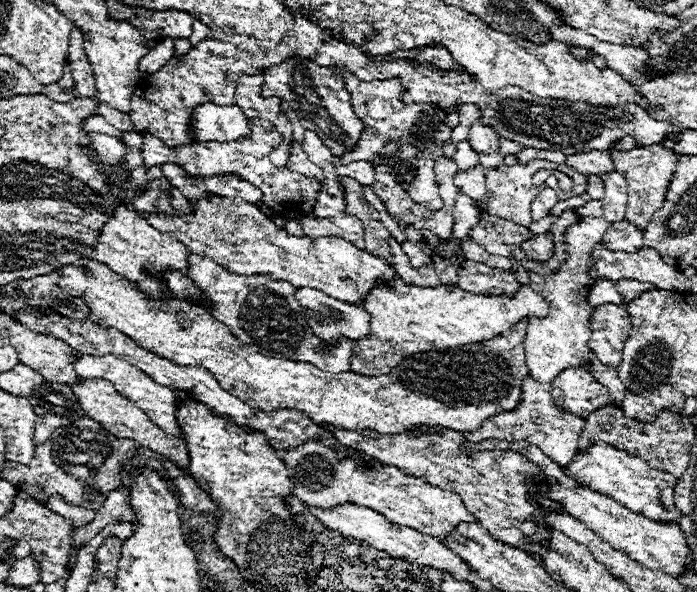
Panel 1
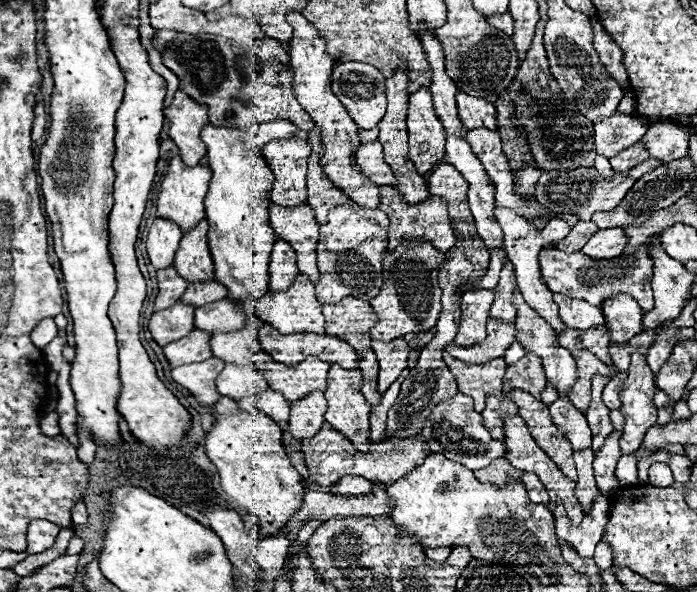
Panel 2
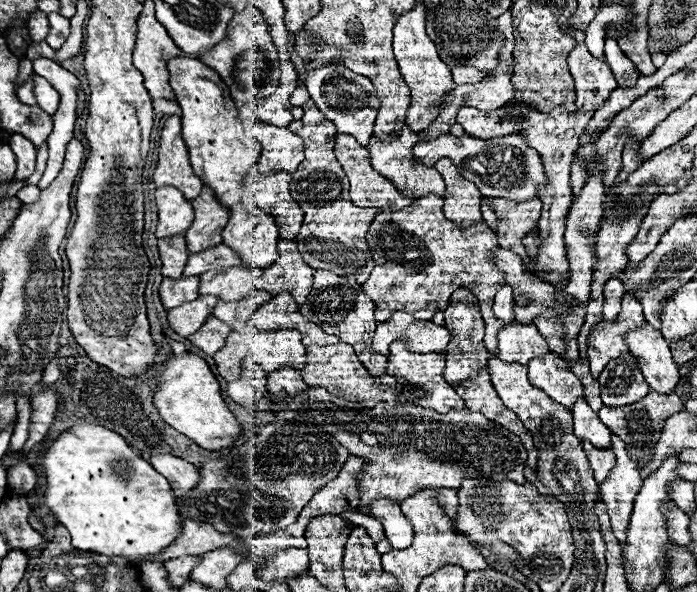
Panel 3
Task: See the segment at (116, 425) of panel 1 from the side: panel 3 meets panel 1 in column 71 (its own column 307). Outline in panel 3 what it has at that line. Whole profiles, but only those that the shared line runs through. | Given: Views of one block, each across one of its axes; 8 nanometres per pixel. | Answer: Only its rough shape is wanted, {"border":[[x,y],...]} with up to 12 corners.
{"border":[[280,368],[268,374],[274,398],[306,390],[300,370]]}

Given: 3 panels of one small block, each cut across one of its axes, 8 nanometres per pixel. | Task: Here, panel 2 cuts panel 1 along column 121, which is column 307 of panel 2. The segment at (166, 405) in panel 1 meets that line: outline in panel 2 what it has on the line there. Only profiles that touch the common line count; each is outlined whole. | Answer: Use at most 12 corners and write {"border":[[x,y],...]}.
{"border":[[264,350],[250,354],[268,386],[296,402],[326,388],[330,364],[314,356],[278,364]]}

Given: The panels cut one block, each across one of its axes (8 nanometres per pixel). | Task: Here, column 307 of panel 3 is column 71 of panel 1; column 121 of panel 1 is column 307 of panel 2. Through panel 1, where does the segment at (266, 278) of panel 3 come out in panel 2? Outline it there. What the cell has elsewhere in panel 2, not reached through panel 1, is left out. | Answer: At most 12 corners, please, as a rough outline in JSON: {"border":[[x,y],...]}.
{"border":[[298,274],[266,292],[256,314],[280,334],[324,334],[314,284]]}

